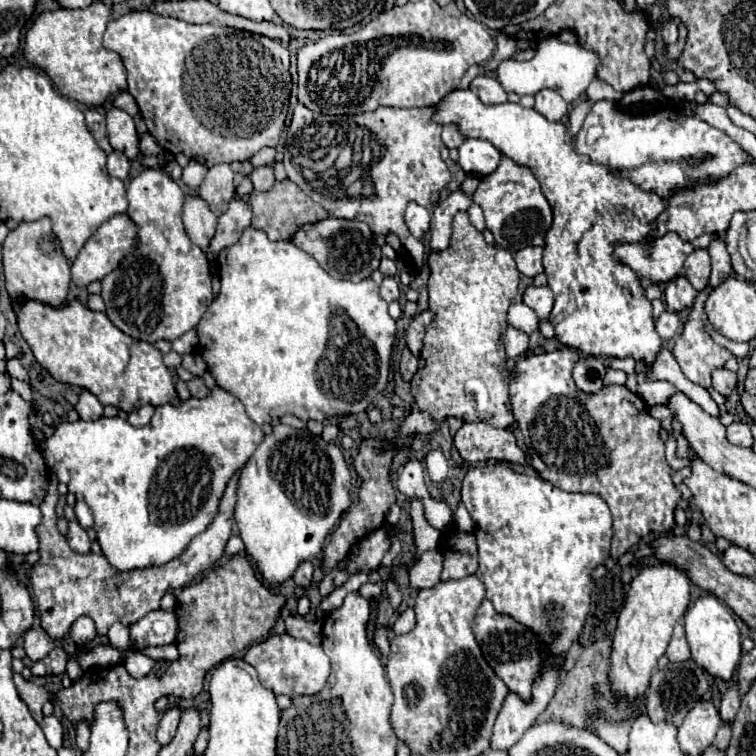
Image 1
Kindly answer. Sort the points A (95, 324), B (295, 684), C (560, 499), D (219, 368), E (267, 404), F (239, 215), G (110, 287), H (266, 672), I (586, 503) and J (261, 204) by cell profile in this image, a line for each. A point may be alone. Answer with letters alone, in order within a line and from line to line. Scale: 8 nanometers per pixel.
A
B H
C I
D E
F
G
J

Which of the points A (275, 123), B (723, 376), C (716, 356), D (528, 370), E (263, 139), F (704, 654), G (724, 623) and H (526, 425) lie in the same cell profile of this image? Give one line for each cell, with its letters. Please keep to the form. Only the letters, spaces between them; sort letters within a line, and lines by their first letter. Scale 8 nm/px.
A E
B
C
D H
F G

